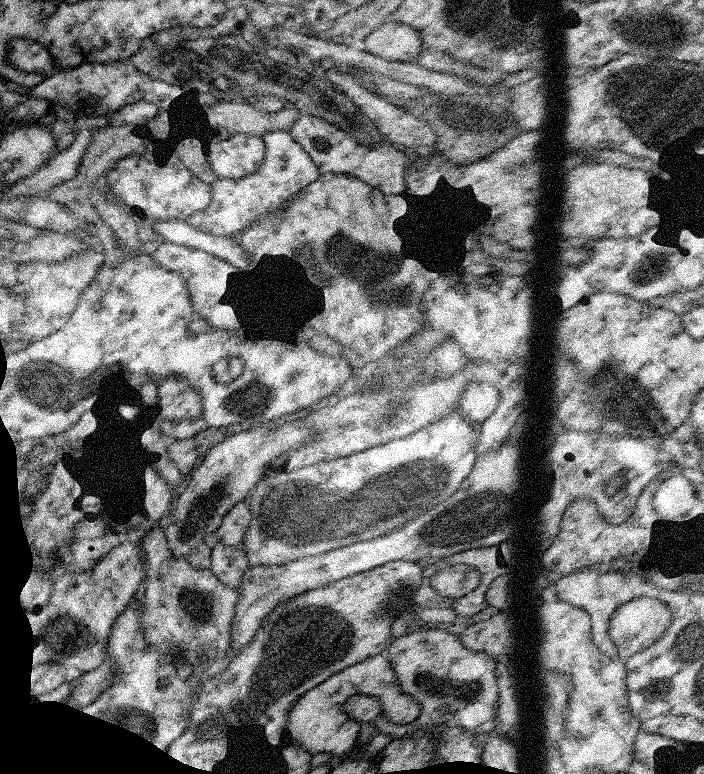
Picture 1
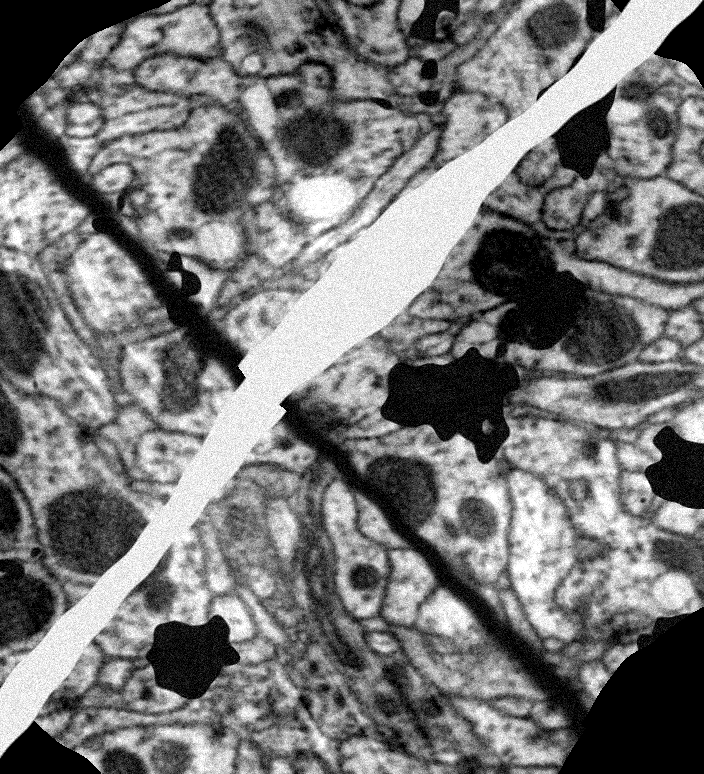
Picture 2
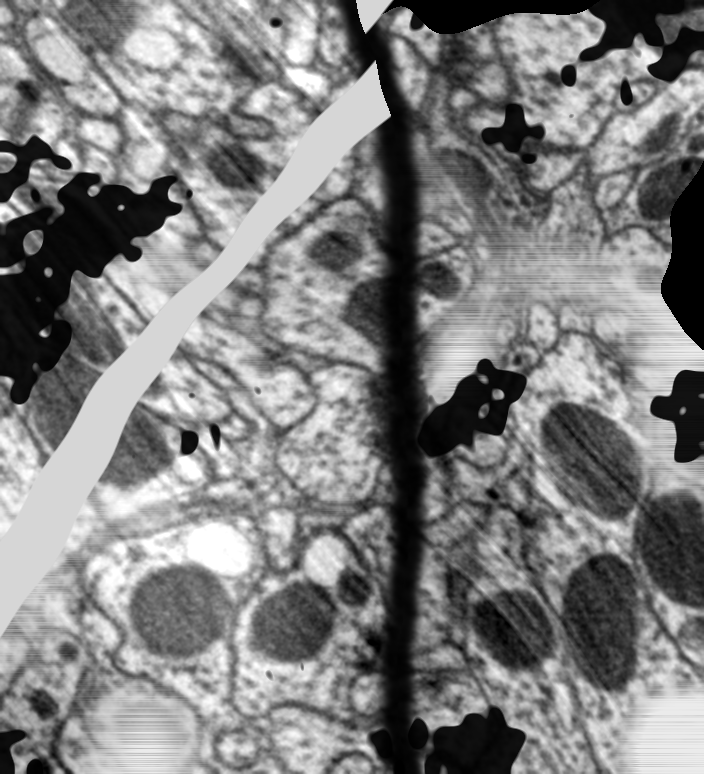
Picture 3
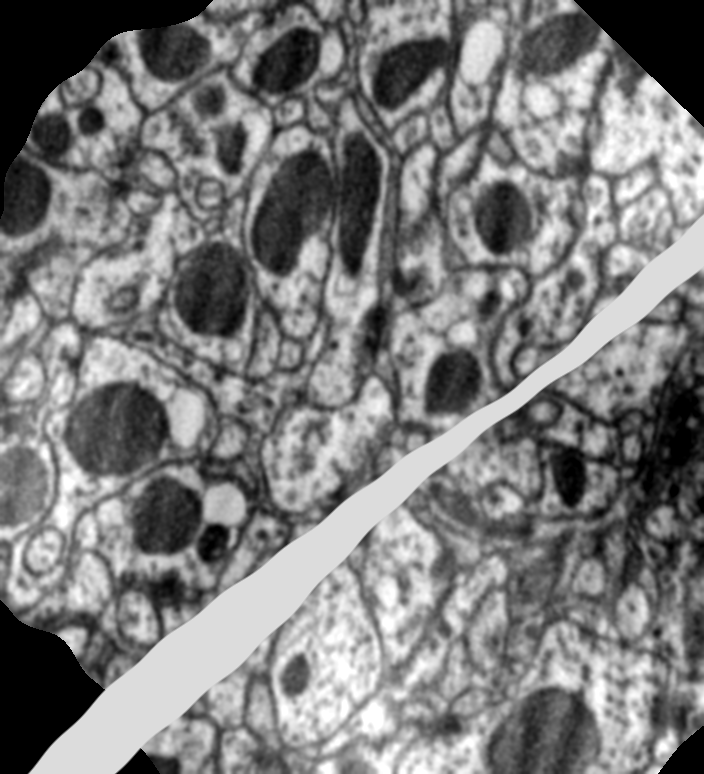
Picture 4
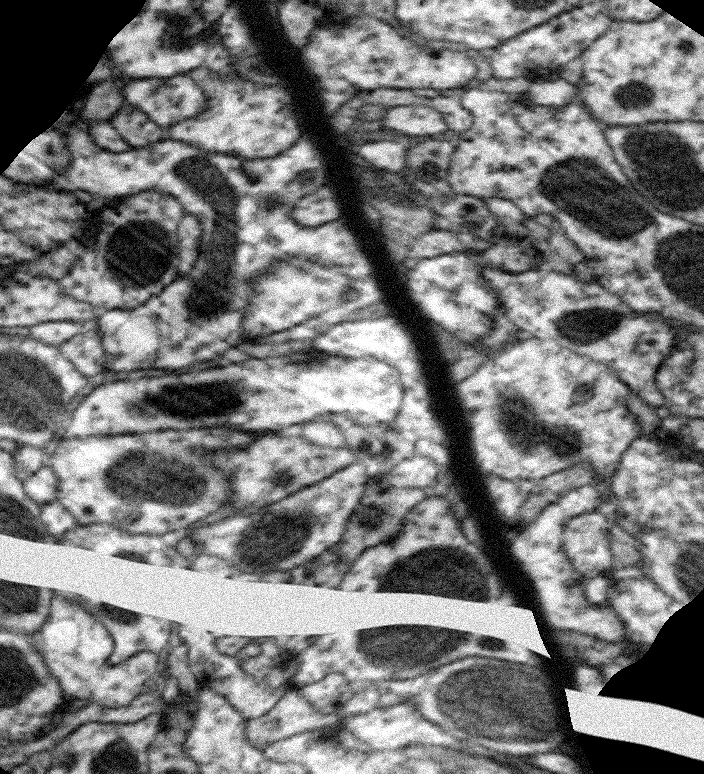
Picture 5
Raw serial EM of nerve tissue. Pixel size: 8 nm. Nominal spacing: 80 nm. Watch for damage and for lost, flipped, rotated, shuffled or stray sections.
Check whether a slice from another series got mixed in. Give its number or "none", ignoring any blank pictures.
none

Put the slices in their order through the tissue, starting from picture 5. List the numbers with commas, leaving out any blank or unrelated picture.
5, 4, 3, 2, 1

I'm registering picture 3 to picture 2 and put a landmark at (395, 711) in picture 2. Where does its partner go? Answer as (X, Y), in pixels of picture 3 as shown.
(491, 177)

